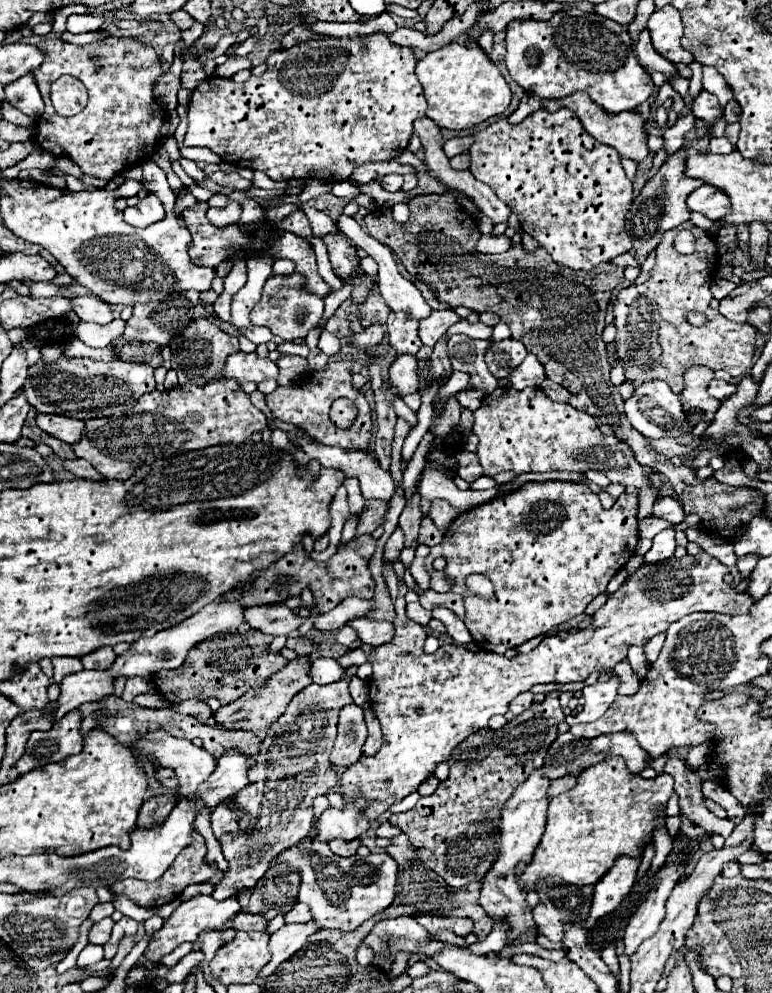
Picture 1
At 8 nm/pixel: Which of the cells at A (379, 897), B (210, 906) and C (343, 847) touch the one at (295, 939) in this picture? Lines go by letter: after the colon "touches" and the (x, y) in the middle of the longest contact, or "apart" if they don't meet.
A: touches (317, 922)
B: apart
C: apart

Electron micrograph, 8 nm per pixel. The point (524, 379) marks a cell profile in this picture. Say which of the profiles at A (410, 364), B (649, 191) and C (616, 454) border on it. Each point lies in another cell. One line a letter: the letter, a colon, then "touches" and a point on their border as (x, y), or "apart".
A: apart
B: apart
C: touches (525, 388)

